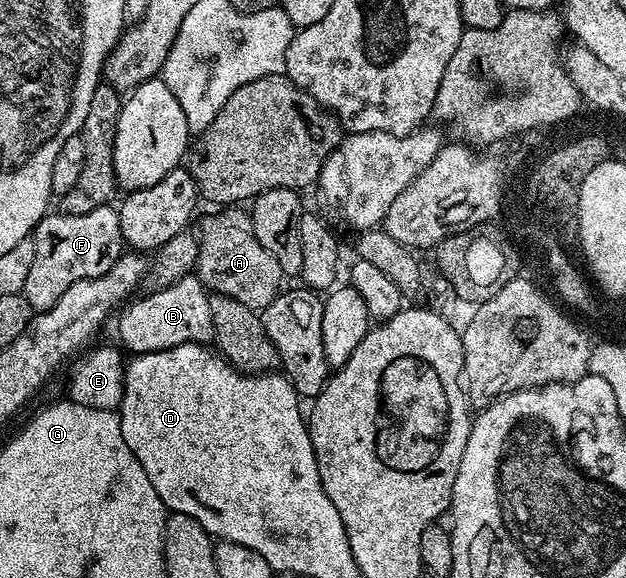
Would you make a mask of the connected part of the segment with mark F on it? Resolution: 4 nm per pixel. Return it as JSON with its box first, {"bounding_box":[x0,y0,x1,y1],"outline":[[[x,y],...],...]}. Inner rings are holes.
{"bounding_box":[22,205,125,312],"outline":[[[115,205],[99,206],[94,208],[94,212],[81,214],[49,213],[36,225],[34,231],[34,264],[30,264],[30,272],[26,276],[26,284],[22,291],[24,299],[36,312],[54,308],[54,304],[58,304],[58,299],[66,293],[66,288],[70,288],[70,284],[78,284],[78,280],[86,280],[94,276],[102,276],[102,272],[110,272],[112,265],[120,259],[120,255],[125,253],[125,250],[120,212]]]}

